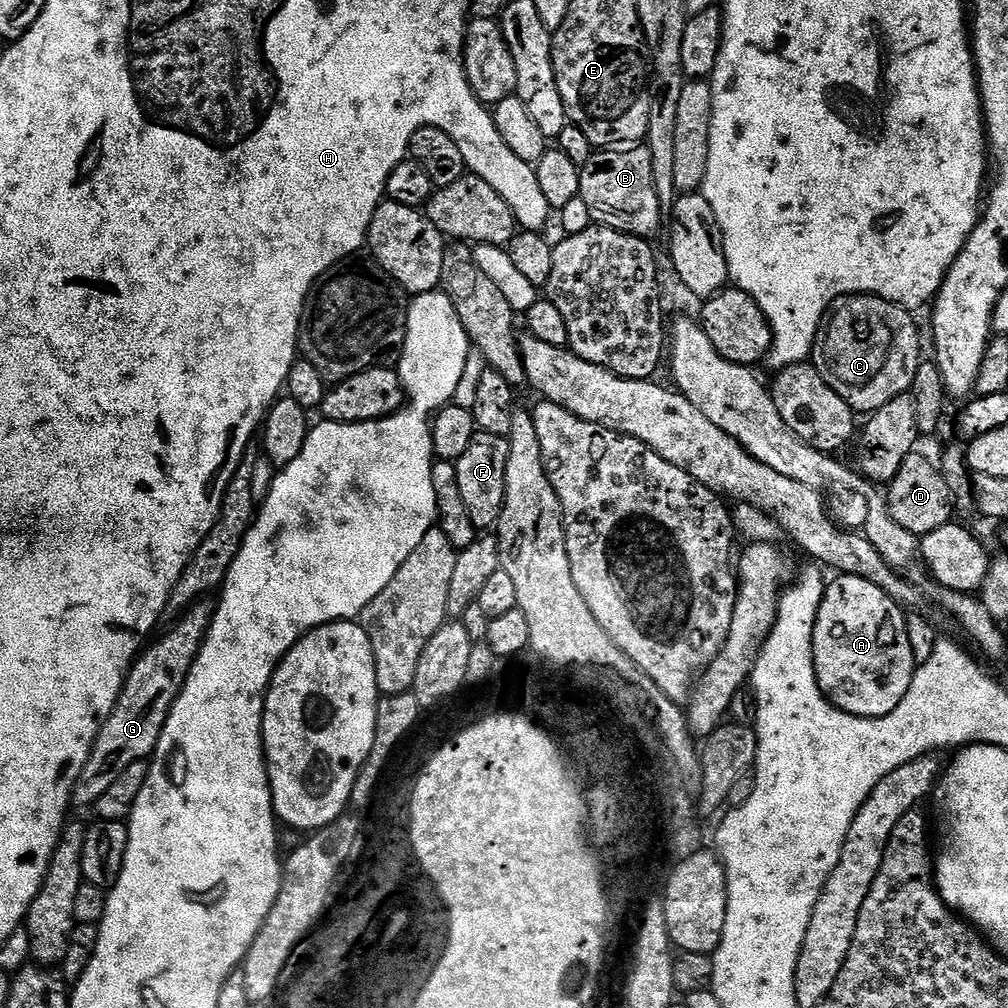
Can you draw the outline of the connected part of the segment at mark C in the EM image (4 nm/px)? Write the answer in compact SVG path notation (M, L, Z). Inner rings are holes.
M839 296L828 308L810 363L853 412L871 414L886 406L890 398L911 393L914 374L922 363L920 332L912 316L909 309L877 296Z

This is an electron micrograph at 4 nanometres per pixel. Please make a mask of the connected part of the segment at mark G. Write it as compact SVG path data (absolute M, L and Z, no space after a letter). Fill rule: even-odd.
M208 602L193 604L161 640L153 639L132 661L132 669L124 680L118 702L96 735L96 746L82 774L76 779L72 791L75 807L91 809L96 800L102 798L102 793L117 780L118 774L130 766L130 762L148 760L155 753L170 710L180 697L180 687L184 685L188 671L196 665L196 655L208 634L214 608L211 603L204 603Z

